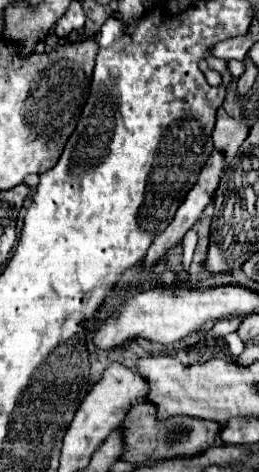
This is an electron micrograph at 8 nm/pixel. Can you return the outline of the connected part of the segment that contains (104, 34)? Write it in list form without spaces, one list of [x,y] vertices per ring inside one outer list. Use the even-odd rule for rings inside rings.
[[[109,18],[99,30],[99,46],[103,46],[103,48],[111,46],[119,34],[121,34],[121,22],[115,18]]]

